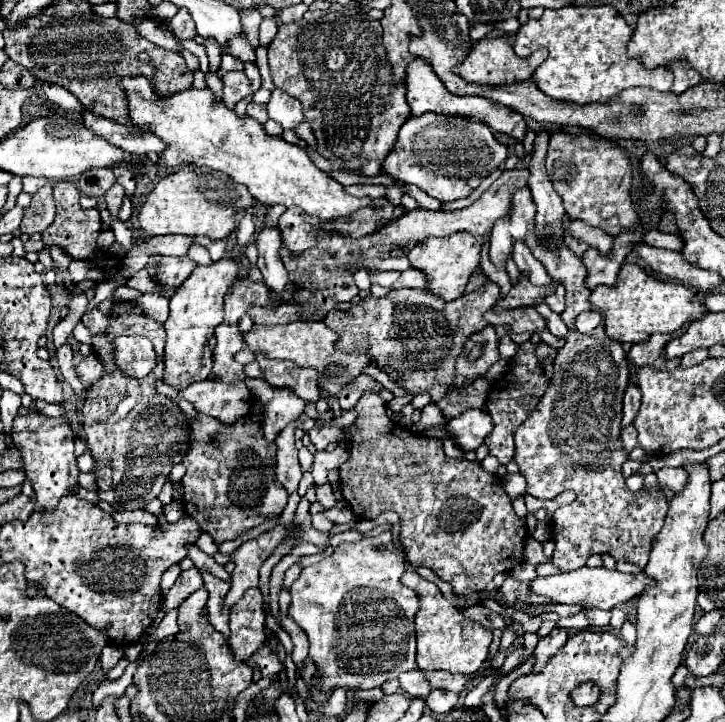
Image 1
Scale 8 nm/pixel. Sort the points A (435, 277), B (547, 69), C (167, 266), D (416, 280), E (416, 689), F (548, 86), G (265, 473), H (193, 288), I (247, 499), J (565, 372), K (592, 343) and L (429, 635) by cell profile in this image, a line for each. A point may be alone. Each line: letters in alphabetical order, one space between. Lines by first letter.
A
B F
C
D
E
G I
H
J K
L

